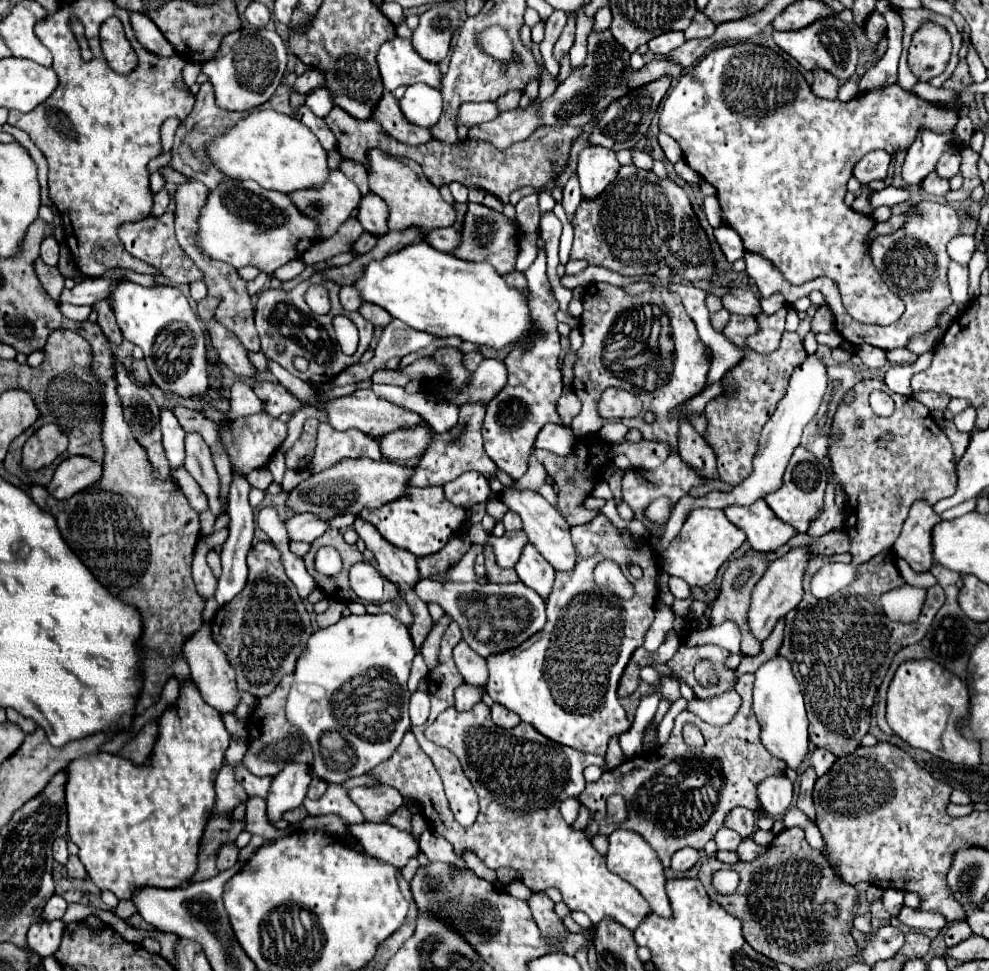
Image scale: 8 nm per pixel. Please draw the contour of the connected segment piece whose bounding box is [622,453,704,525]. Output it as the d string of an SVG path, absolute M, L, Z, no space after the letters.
M670 453L668 459L654 471L644 471L644 469L628 469L628 473L624 475L622 479L622 497L624 501L634 509L636 513L636 519L642 519L642 523L646 525L644 521L644 509L650 505L650 501L654 501L656 497L672 497L672 501L678 501L682 495L686 495L692 485L698 485L698 483L704 483L704 479L694 471L690 469L678 453Z

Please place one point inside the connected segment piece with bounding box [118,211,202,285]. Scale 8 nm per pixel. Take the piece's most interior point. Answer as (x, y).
(153, 240)

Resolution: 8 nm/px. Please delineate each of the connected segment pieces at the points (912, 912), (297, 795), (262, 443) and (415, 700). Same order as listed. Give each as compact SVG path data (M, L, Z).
M904 907L898 915L898 919L912 929L936 929L940 931L946 925L946 919L940 913L932 913L932 911L922 911L922 909L910 909Z
M288 763L272 781L268 793L268 821L276 823L282 819L284 811L302 805L308 785L312 781L312 769L306 763Z
M258 413L258 415L250 415L250 417L240 417L230 423L222 423L220 437L222 437L222 443L228 451L228 455L230 455L232 467L238 473L248 475L252 469L260 469L260 467L268 465L274 451L284 443L286 429L288 429L286 423L282 423L280 419L274 419L266 413Z
M416 691L412 695L412 701L410 701L410 719L412 719L412 725L424 725L426 719L428 719L428 713L430 713L428 693Z

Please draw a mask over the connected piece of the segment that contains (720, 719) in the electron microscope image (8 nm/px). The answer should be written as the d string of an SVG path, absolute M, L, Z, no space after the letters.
M728 691L710 699L694 699L686 709L710 725L726 725L732 721L732 715L738 711L740 703L740 695L736 691Z

